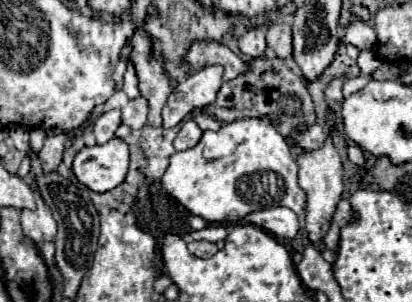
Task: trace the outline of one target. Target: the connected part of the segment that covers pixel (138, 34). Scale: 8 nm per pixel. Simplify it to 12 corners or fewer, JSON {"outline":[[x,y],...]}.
{"outline":[[144,30],[130,42],[140,92],[150,104],[148,122],[160,112],[172,92],[160,52]]}

